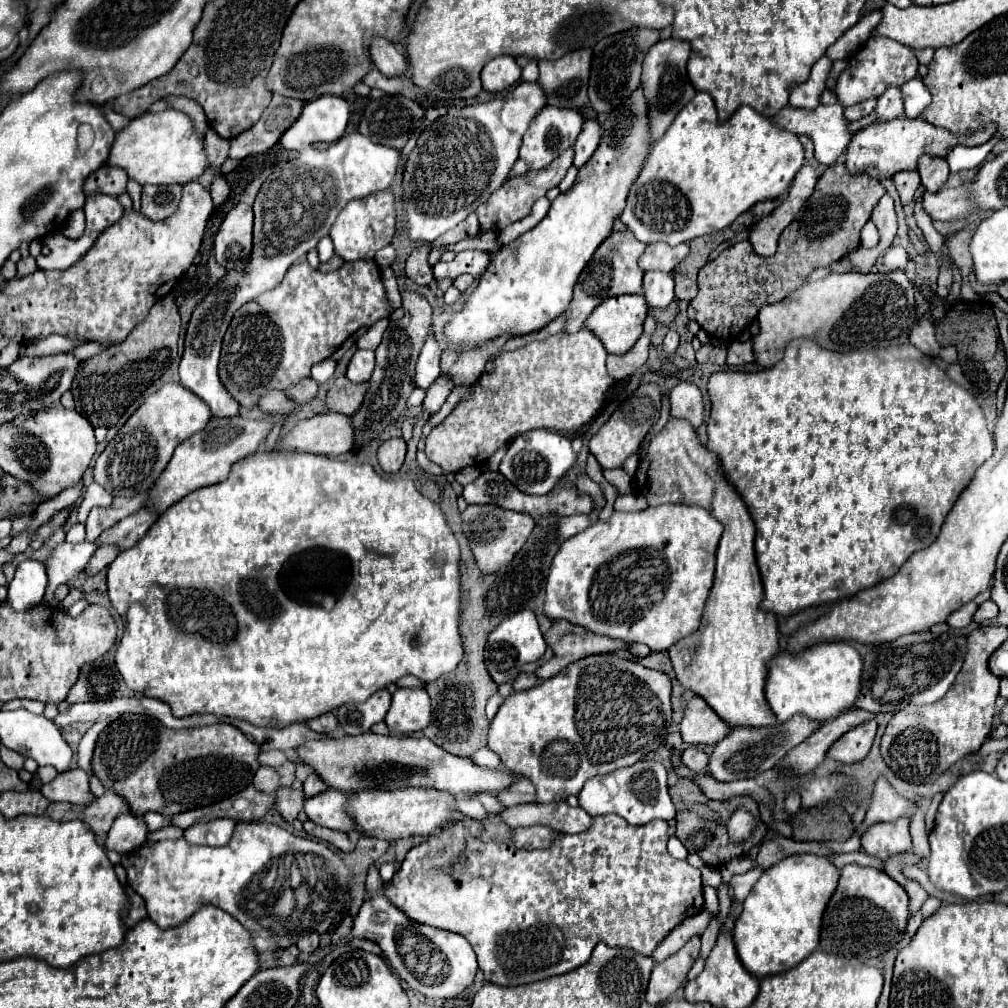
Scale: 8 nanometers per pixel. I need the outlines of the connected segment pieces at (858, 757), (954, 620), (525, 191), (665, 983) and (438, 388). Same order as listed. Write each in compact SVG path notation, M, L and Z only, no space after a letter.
M868 721L856 729L848 731L844 737L840 737L840 741L836 741L836 745L832 745L828 755L840 763L862 761L872 747L874 735L876 735L876 721Z
M974 601L966 603L964 607L960 607L958 611L954 611L950 617L948 617L948 625L954 627L954 629L962 629L962 627L968 627L970 621L972 621L972 615L976 613L978 605Z
M566 149L546 169L542 169L538 173L528 173L528 175L522 175L522 177L508 179L500 189L496 189L492 193L492 197L484 205L480 205L480 209L476 209L476 215L480 219L480 227L484 231L494 231L496 233L496 231L502 231L504 227L508 227L510 223L516 223L516 221L524 219L530 213L534 201L544 197L548 189L556 187L564 179L566 171L572 167L572 157L574 157L574 149Z
M692 937L680 951L676 951L662 963L656 963L646 989L646 1001L652 1005L666 1001L686 981L686 973L698 959L698 953L700 937Z
M438 377L428 389L426 389L426 397L422 401L422 409L428 413L428 415L436 415L442 407L442 403L446 401L446 397L450 395L452 391L452 381L448 381L448 377Z

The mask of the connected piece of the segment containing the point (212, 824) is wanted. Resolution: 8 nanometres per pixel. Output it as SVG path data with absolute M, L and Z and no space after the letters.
M214 819L208 823L196 823L184 831L184 839L194 845L222 847L232 839L236 821L232 819Z

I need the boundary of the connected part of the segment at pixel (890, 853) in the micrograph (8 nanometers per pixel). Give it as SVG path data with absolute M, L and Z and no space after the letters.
M902 817L894 823L876 823L862 835L862 851L882 861L912 851L912 837L908 831L908 819Z

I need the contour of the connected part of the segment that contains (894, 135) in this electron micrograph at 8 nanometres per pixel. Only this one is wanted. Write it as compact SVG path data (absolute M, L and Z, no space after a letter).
M898 117L892 121L884 121L884 123L870 123L868 127L856 131L856 135L852 137L852 141L846 149L846 169L850 173L868 173L882 181L882 179L894 177L900 171L918 169L918 159L922 155L932 155L932 157L944 159L952 147L984 145L986 141L992 139L994 133L996 133L994 123L988 123L970 135L956 135L952 131L928 125L924 119L908 119L908 117L906 119Z

